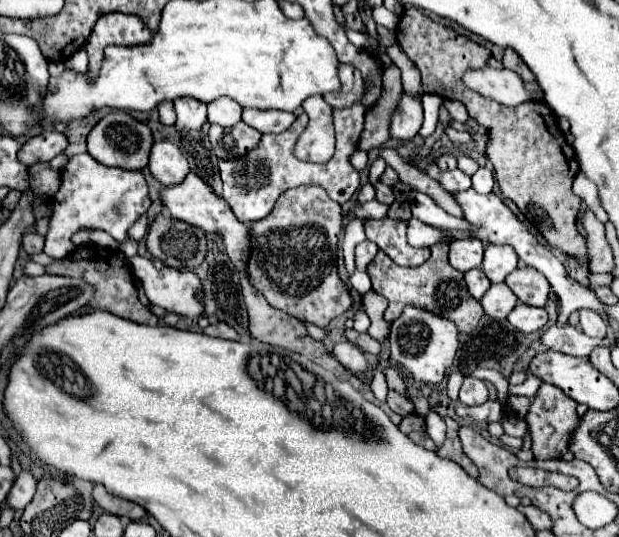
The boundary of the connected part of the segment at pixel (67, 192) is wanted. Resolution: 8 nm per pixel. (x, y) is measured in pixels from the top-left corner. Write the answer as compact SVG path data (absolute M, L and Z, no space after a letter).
M75 154L63 168L61 188L53 196L53 214L49 220L49 230L45 236L45 254L51 258L65 258L75 250L71 236L81 228L99 228L109 232L126 257L137 254L138 243L130 239L127 230L133 222L147 212L151 198L147 192L147 182L141 170L121 170L99 164L91 154Z

